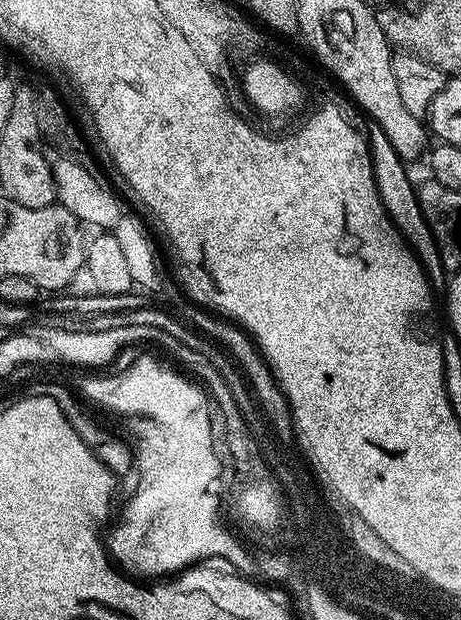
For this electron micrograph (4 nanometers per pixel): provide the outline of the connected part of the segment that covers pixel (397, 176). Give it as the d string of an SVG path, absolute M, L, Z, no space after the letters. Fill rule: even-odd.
M374 124L368 126L368 146L371 150L371 164L374 167L374 181L378 185L378 193L381 195L382 203L387 214L399 229L403 238L411 246L416 256L429 265L432 274L440 274L442 265L436 251L435 240L432 239L431 228L425 223L424 213L420 209L419 198L416 186L409 183L406 164L397 155L397 151L390 146L389 139L385 133ZM431 262L431 265L430 265Z

